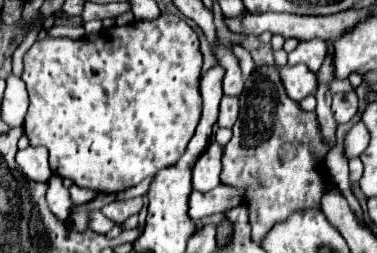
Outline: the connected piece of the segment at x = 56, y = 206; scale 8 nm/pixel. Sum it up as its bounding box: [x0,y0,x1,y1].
[46,176,72,220]

